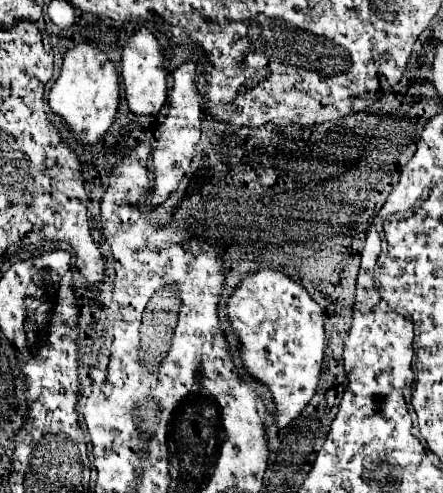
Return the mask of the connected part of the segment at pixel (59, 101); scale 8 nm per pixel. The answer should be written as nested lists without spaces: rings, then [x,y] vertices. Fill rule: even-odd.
[[[90,43],[76,45],[64,55],[60,77],[52,85],[48,101],[52,111],[66,121],[66,125],[74,131],[80,143],[90,145],[100,141],[112,125],[120,103],[120,83],[116,65],[98,47],[92,47]]]

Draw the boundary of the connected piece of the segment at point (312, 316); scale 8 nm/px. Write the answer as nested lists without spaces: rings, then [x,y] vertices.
[[[262,269],[258,273],[248,275],[236,287],[236,291],[228,301],[228,319],[234,331],[240,335],[242,361],[246,369],[250,371],[252,377],[266,383],[272,393],[272,401],[276,403],[276,425],[280,429],[286,427],[292,419],[296,419],[302,413],[302,409],[308,405],[318,385],[318,375],[324,355],[324,319],[320,307],[310,299],[310,295],[298,283],[294,283],[284,273]]]

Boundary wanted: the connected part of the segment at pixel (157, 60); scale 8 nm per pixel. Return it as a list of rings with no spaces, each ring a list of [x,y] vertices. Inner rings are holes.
[[[144,25],[138,27],[126,41],[122,51],[122,81],[126,101],[132,113],[136,115],[156,115],[166,103],[166,67],[164,67],[164,53],[156,39],[156,35],[146,29]]]

